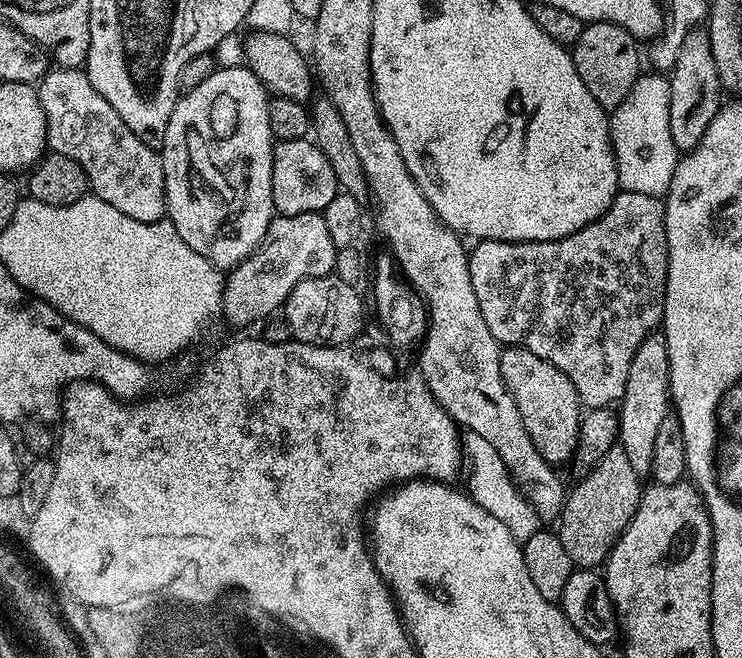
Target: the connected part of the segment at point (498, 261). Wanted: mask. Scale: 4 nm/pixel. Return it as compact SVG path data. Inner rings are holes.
M621 191L606 211L594 222L590 222L582 230L574 234L562 237L561 240L481 240L473 243L473 248L468 252L468 269L470 270L470 282L474 286L474 298L478 298L478 310L482 310L482 318L486 318L486 326L490 326L490 334L501 346L519 346L530 350L530 354L538 354L546 362L558 366L566 378L574 386L574 390L580 396L581 405L585 409L619 405L624 399L626 390L626 374L630 374L630 361L638 346L646 337L661 327L664 318L664 299L666 298L666 282L668 281L668 243L666 242L666 222L664 221L665 201L659 196L650 194L634 194ZM544 276L544 288L552 295L552 300L544 304L540 297L540 279Z

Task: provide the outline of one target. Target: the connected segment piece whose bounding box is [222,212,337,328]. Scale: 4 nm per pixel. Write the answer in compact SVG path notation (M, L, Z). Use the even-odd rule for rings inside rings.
M318 212L273 215L264 235L264 243L227 273L224 282L223 319L244 328L255 320L264 322L284 307L286 298L298 282L306 278L333 275L336 267L337 246L330 238L326 218Z

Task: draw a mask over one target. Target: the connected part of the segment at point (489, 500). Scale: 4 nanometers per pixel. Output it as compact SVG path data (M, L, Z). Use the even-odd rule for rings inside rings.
M468 432L463 437L462 448L466 453L466 476L468 472L466 491L472 500L478 502L482 510L494 514L494 518L498 518L498 522L502 522L502 526L506 526L506 530L510 530L516 540L526 541L534 533L541 531L542 521L539 514L532 509L531 502L524 499L519 487L513 485L508 468L502 458L497 456L494 446L490 446L486 438Z

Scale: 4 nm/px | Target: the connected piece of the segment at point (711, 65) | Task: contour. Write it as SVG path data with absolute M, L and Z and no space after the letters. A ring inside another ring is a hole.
M697 26L692 29L690 34L686 34L686 42L682 42L682 50L678 52L678 62L673 66L667 82L670 86L670 138L674 138L677 153L687 154L702 142L710 122L714 122L714 118L722 107L722 99L720 100L722 85L718 66L714 62L714 54L710 50L710 38L703 27Z

